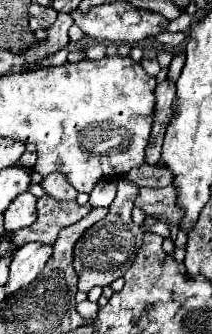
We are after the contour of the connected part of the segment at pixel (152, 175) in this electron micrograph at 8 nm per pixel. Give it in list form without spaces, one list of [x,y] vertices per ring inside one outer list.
[[[143,165],[135,171],[131,171],[129,175],[129,181],[137,183],[139,187],[167,187],[171,185],[171,177],[173,173],[167,173],[163,171],[163,167],[153,167],[153,165]]]

